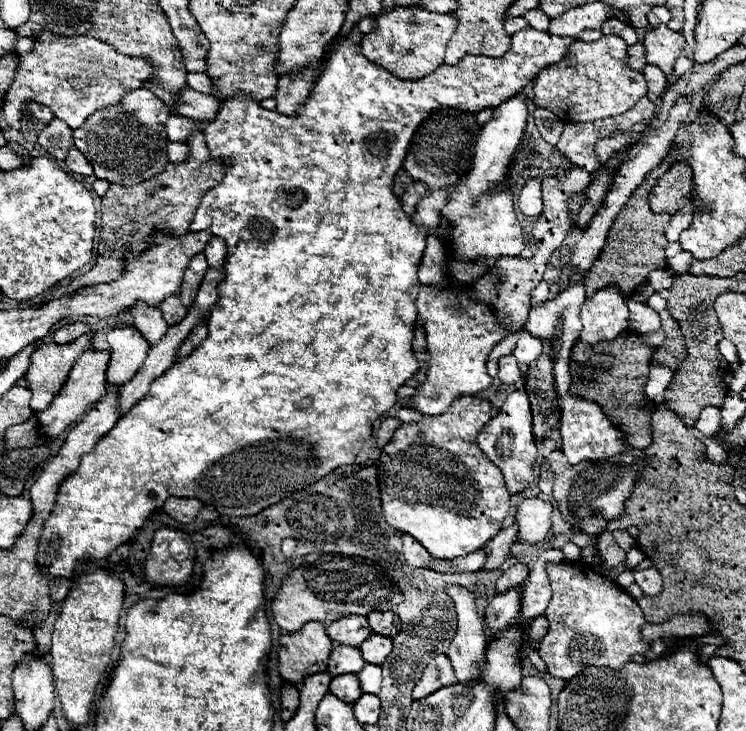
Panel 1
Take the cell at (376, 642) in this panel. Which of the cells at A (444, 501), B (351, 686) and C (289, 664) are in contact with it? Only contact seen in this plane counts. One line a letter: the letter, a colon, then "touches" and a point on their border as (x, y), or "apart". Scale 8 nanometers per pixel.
A: apart
B: apart
C: apart

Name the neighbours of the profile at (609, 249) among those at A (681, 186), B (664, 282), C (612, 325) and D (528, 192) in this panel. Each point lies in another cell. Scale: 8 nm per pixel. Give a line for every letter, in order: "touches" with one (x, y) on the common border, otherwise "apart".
A: touches (653, 187)
B: touches (655, 269)
C: touches (607, 287)
D: apart

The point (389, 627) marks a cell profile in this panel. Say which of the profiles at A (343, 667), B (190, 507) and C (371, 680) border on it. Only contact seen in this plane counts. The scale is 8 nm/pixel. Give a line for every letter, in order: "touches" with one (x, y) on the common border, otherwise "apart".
A: apart
B: apart
C: apart

